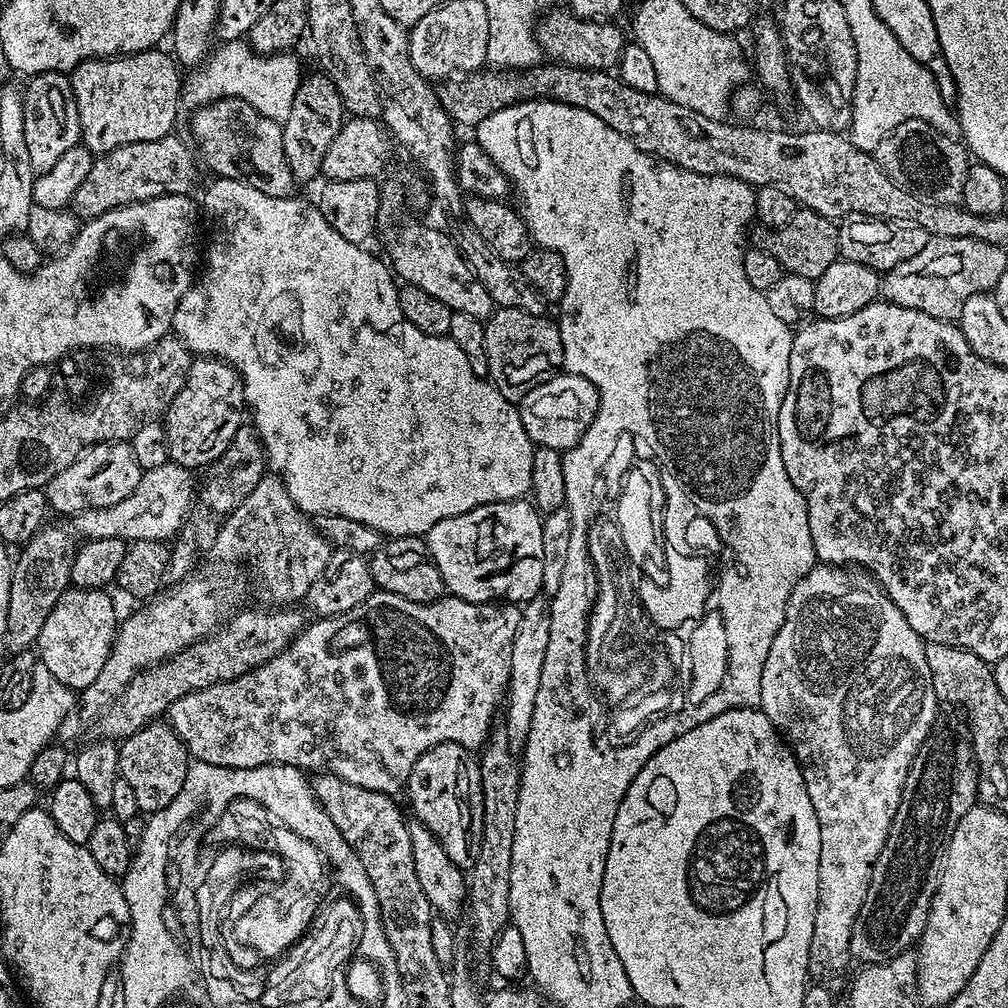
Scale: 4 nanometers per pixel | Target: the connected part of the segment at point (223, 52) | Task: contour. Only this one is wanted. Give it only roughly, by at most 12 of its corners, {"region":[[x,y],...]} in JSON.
{"region":[[243,39],[183,77],[183,107],[229,96],[283,122],[302,79],[292,54]]}

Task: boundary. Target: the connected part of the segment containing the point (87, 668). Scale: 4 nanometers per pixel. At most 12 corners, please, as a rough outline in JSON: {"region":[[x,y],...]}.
{"region":[[69,587],[38,641],[66,687],[98,678],[116,638],[107,591]]}

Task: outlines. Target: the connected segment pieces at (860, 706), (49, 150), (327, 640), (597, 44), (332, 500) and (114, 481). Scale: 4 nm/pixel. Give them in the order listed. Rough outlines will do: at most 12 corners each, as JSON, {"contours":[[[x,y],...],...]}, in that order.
{"contours":[[[871,572],[792,588],[758,707],[822,850],[808,974],[850,934],[938,701]],[[40,72],[23,89],[36,173],[81,143],[71,79]],[[374,590],[166,713],[396,794],[483,749],[520,608]],[[564,6],[537,19],[549,61],[599,72],[619,65],[626,43],[612,22]],[[216,178],[172,315],[301,512],[531,493],[519,407],[315,203]],[[128,442],[94,444],[42,491],[65,518],[134,494]]]}

